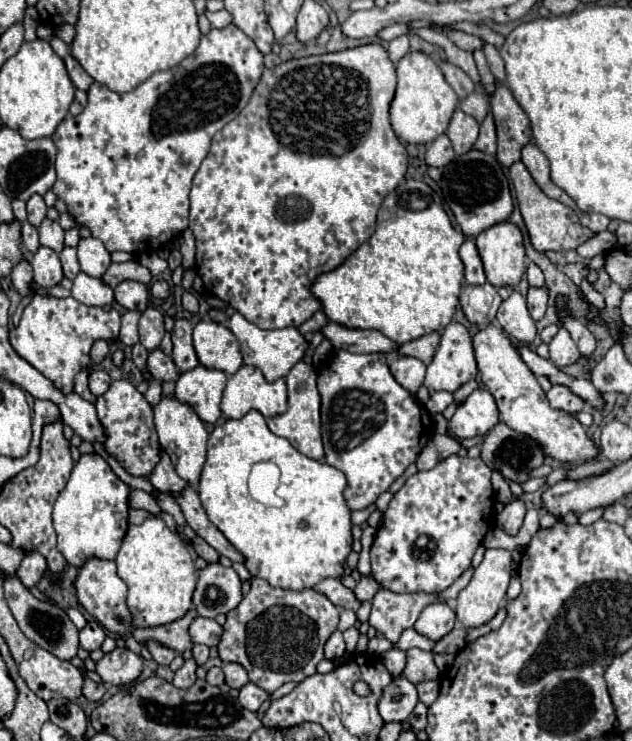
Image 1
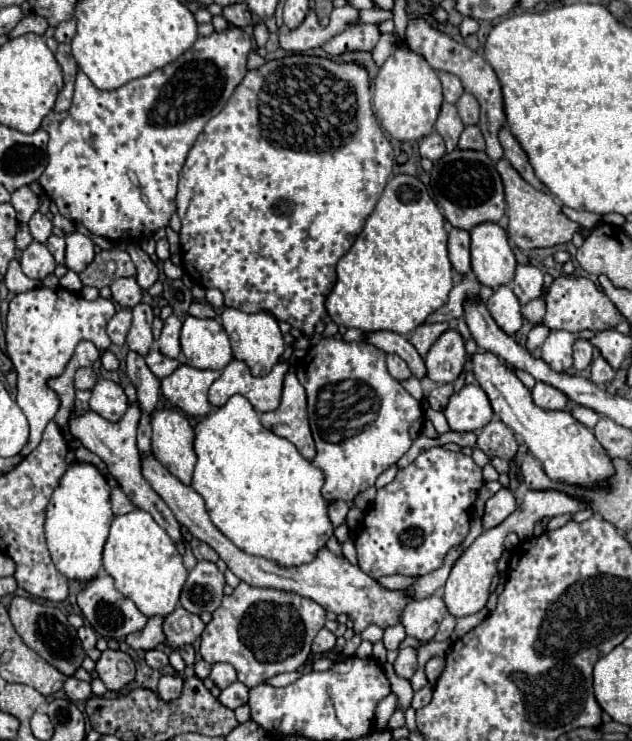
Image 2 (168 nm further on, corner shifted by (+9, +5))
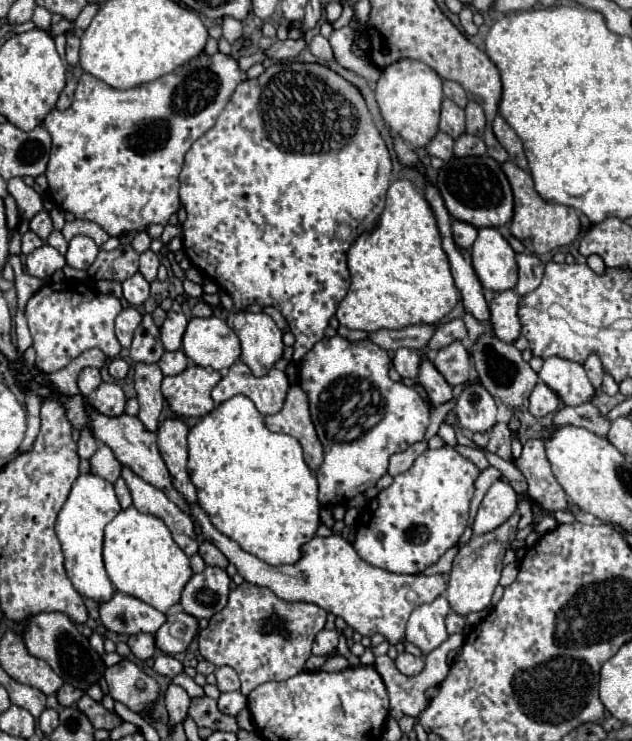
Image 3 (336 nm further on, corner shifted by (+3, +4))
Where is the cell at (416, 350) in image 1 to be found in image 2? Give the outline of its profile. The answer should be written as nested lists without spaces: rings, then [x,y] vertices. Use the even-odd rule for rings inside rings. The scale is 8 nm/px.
[[[440,322],[440,324],[422,324],[418,326],[414,332],[408,334],[408,340],[416,346],[416,350],[426,356],[426,352],[430,350],[430,346],[448,330],[448,322]]]

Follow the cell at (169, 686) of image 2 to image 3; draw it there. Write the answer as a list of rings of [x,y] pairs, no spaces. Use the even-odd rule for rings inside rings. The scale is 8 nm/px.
[[[170,683],[166,693],[164,693],[164,699],[166,699],[166,709],[170,713],[170,723],[184,721],[186,713],[188,713],[188,707],[190,707],[188,693],[182,687]]]

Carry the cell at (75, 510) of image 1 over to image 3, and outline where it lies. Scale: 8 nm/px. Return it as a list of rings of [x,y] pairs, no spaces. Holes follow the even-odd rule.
[[[86,473],[74,481],[72,491],[56,519],[56,537],[60,539],[60,545],[62,545],[66,573],[70,577],[74,589],[80,595],[90,597],[94,601],[108,601],[114,593],[108,573],[104,569],[102,543],[104,543],[104,527],[118,513],[120,513],[120,505],[118,505],[116,493],[114,493],[114,485],[94,473]]]

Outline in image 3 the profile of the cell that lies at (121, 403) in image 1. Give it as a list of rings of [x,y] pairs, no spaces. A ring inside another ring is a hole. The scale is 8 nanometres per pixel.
[[[100,383],[92,403],[94,403],[94,409],[98,413],[114,417],[114,415],[122,415],[124,413],[126,397],[124,397],[124,391],[116,383]]]

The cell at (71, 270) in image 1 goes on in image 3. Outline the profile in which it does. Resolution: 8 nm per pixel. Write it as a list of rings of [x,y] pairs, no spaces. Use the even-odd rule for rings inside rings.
[[[52,231],[46,243],[48,243],[50,247],[54,247],[56,251],[60,251],[62,255],[64,255],[64,253],[66,253],[66,249],[68,249],[68,241],[62,237],[62,233],[60,233],[60,231]]]

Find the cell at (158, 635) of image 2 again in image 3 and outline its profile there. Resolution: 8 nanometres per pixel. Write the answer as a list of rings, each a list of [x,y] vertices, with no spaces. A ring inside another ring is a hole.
[[[138,633],[138,635],[132,635],[128,639],[128,647],[132,649],[132,653],[138,657],[138,659],[148,659],[154,655],[156,651],[156,639],[154,635],[150,633]]]

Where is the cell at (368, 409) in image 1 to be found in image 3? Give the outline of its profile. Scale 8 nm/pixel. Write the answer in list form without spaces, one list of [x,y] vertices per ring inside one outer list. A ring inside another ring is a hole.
[[[340,335],[324,337],[318,341],[300,363],[300,387],[306,391],[310,399],[310,413],[318,433],[318,439],[324,447],[324,463],[316,471],[318,487],[320,487],[320,503],[322,505],[342,505],[346,499],[352,499],[366,489],[372,489],[376,481],[388,473],[388,459],[398,451],[406,451],[406,447],[424,439],[430,409],[420,399],[420,395],[402,383],[394,383],[388,377],[390,357],[388,351],[378,347],[376,343],[366,341],[348,341]]]

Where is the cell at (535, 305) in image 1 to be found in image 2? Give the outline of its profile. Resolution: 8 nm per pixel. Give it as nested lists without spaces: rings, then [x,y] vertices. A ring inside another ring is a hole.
[[[518,264],[516,276],[512,280],[512,290],[520,304],[526,304],[542,294],[542,270],[532,264]]]

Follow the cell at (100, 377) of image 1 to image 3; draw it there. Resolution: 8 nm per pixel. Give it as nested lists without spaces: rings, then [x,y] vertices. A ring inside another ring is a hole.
[[[94,367],[82,369],[82,373],[78,377],[78,387],[80,387],[80,393],[82,395],[94,393],[100,383],[102,383],[102,379],[100,379],[100,371],[98,369],[94,369]]]

